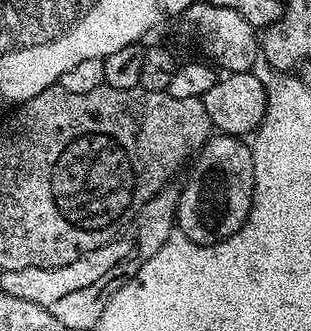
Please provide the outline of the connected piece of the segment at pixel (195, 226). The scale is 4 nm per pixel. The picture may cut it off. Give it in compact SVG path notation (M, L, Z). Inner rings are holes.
M210 135L188 172L189 177L183 183L177 203L176 227L180 235L186 236L191 242L218 244L243 226L251 210L255 186L252 147L244 139L235 136Z

